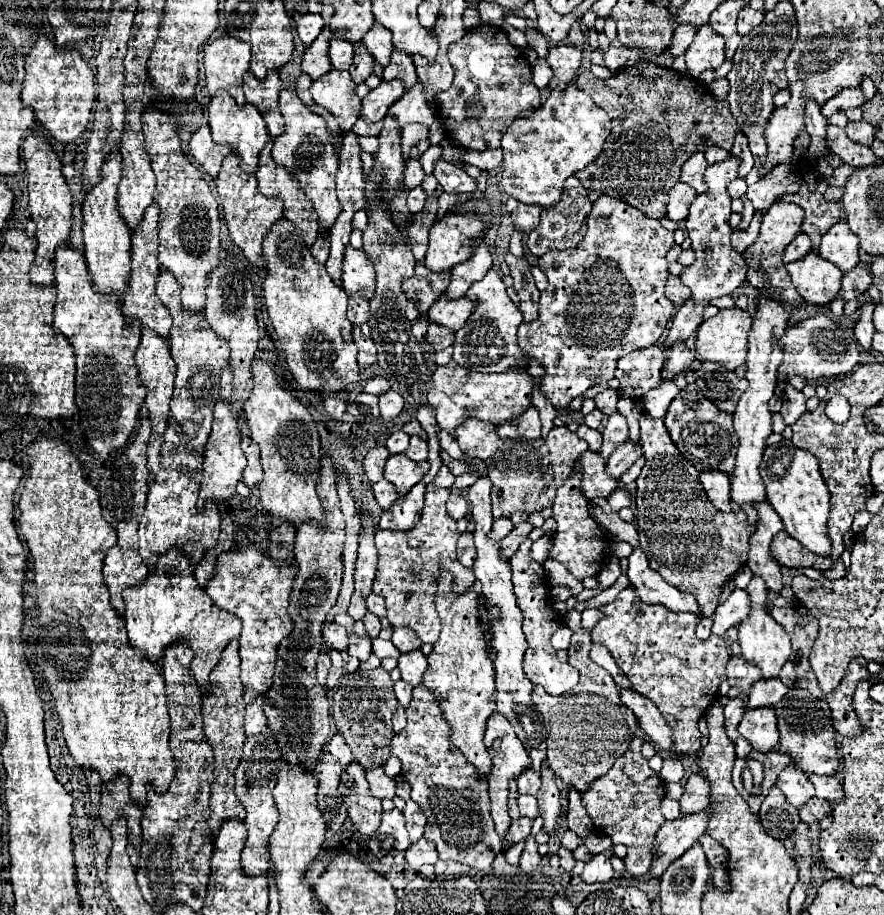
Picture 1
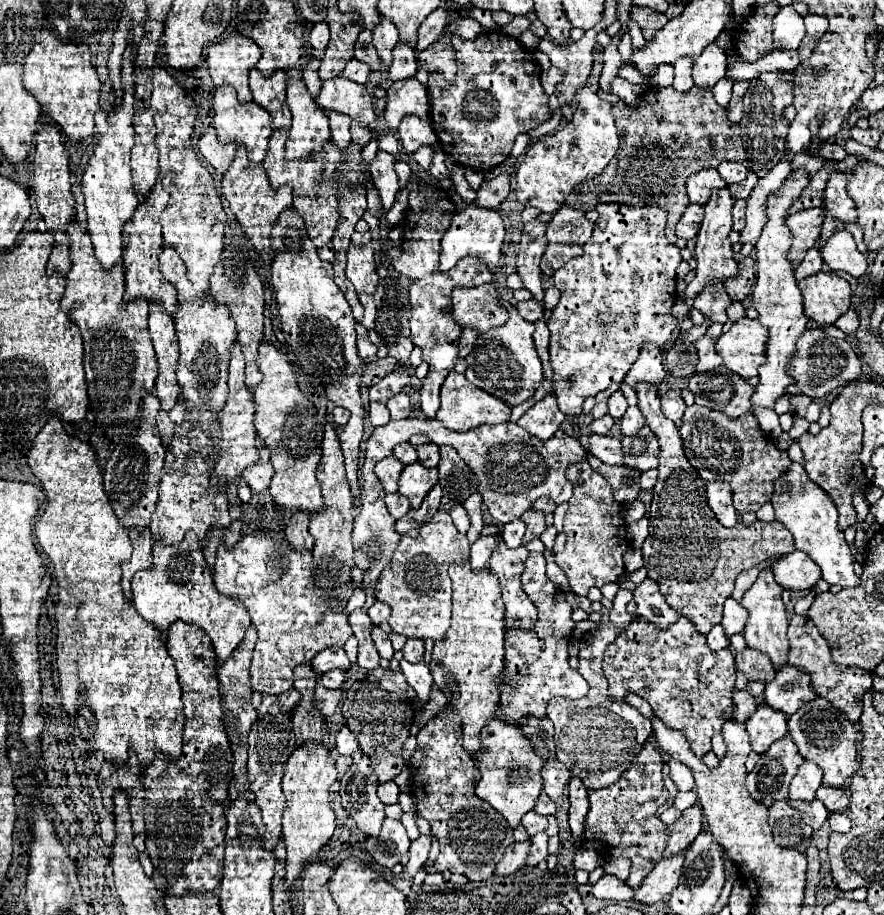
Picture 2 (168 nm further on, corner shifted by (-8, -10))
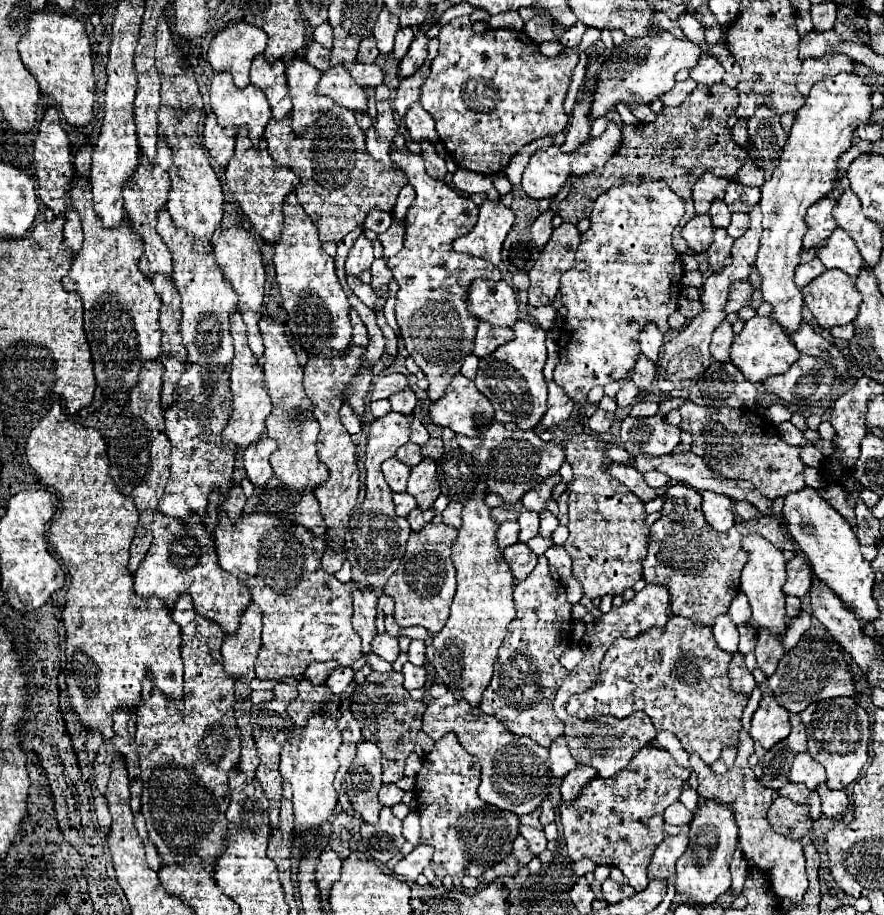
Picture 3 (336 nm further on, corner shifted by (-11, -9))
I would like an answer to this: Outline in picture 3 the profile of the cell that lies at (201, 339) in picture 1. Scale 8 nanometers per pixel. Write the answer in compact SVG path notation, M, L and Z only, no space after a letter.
M163 207L157 233L163 237L165 245L173 255L173 281L183 297L183 319L181 333L183 345L187 347L187 360L202 365L208 360L217 361L218 366L227 367L233 359L233 337L229 333L229 315L237 307L237 293L229 287L229 281L223 277L221 267L213 255L213 247L207 253L197 253L193 247L193 235L175 227L169 211Z

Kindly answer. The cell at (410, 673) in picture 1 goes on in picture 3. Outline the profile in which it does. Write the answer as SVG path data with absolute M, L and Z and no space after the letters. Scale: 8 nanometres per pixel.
M405 663L403 665L403 685L407 691L413 691L413 689L421 689L425 685L425 677L427 677L427 671L425 667L417 667L413 663Z

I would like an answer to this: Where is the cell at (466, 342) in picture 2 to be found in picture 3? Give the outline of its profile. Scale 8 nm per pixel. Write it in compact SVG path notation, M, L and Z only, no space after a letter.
M479 321L473 353L477 357L485 357L485 355L493 353L497 347L501 347L501 343L507 343L509 339L513 339L513 329L509 329L509 327L497 327L497 325Z

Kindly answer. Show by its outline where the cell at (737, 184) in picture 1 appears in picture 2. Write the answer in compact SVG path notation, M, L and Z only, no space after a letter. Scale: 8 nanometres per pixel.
M738 198L734 208L732 208L732 218L734 218L734 230L742 230L744 228L744 212L746 212L746 200Z

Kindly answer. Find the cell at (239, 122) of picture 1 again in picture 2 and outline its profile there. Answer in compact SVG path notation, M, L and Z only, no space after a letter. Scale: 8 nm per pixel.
M230 86L216 88L216 92L214 92L214 128L218 132L218 140L224 144L234 142L234 144L246 146L250 164L262 164L262 160L266 158L268 140L272 134L270 122L272 122L270 114L262 106L258 106L256 102L240 104L234 88L230 88Z

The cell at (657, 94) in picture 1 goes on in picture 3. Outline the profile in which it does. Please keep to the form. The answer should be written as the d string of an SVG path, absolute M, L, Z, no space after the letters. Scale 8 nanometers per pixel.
M725 83L717 85L697 85L687 101L679 107L665 107L655 123L641 123L641 125L625 125L625 141L619 147L617 155L605 163L603 173L591 171L589 175L581 175L581 179L575 179L569 195L559 203L559 215L567 223L579 223L585 219L595 199L605 193L609 187L623 185L623 183L645 183L645 181L665 181L677 195L687 203L687 213L679 222L673 233L673 247L679 255L687 253L689 247L685 239L681 237L681 229L695 217L693 201L691 201L691 189L693 183L705 173L713 173L725 179L733 179L737 171L745 165L747 151L733 143L731 129L727 127L727 119L735 113L739 103L737 91L727 87Z

